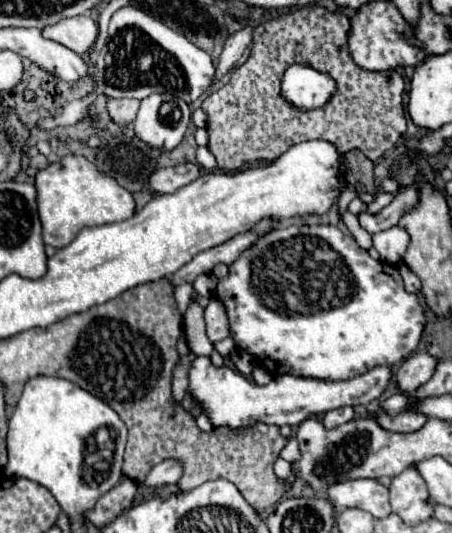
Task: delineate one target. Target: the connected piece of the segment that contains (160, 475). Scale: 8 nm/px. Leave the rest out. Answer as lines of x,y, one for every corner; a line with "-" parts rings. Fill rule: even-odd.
166,459
148,473
148,477
144,479
144,485
158,487
166,483
178,483
180,477
182,477
182,463
178,459

